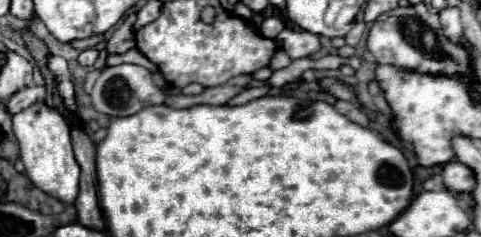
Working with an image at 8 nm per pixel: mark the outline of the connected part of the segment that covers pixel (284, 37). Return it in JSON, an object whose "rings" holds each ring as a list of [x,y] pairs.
{"rings":[[[285,28],[281,32],[281,48],[289,54],[289,58],[303,58],[303,56],[311,56],[319,50],[319,36],[311,34],[311,32],[303,32],[303,30],[291,30]]]}

